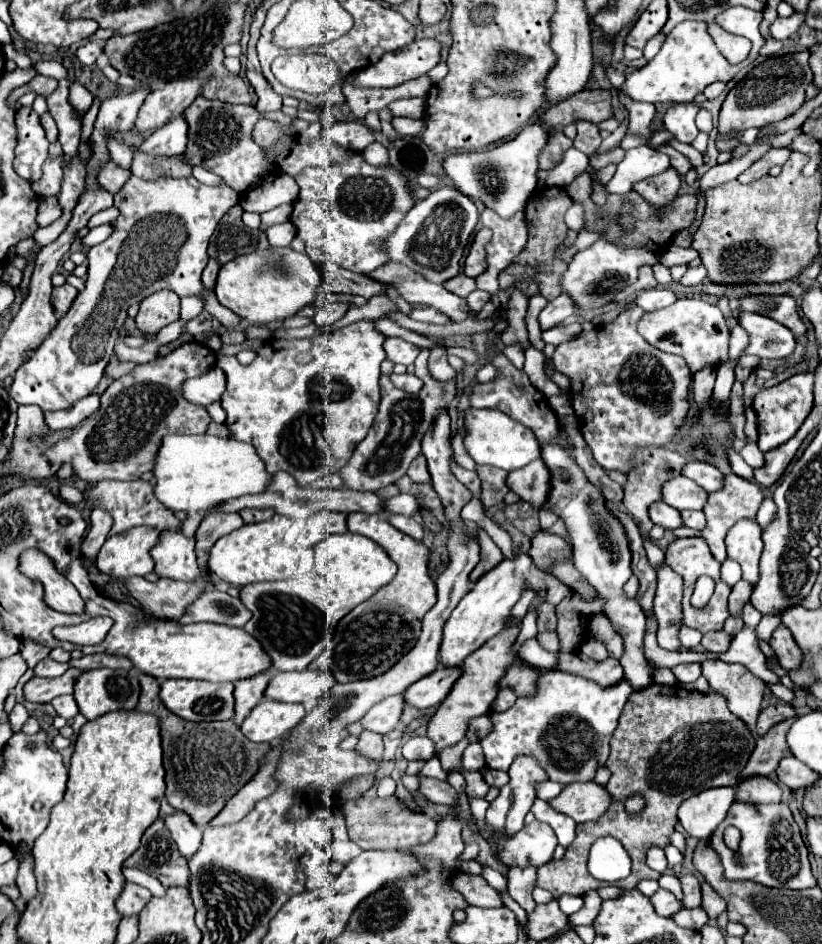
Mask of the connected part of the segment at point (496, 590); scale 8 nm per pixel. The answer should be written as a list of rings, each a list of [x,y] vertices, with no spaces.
[[[518,554],[514,560],[502,560],[496,568],[492,568],[488,574],[484,574],[474,588],[460,600],[460,604],[450,614],[444,634],[442,634],[442,646],[440,646],[440,662],[448,668],[458,668],[464,664],[464,658],[472,652],[476,652],[486,640],[490,640],[494,634],[498,634],[504,626],[506,616],[510,614],[512,606],[522,596],[524,586],[530,584],[534,590],[548,588],[548,600],[552,604],[558,604],[562,598],[566,598],[572,590],[562,584],[558,578],[538,570],[528,554]]]

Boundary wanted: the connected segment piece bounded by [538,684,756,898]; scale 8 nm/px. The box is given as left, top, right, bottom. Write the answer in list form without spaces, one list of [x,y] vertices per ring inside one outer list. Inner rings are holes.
[[[660,684],[632,692],[610,740],[610,758],[606,762],[612,772],[606,790],[612,794],[614,804],[600,820],[578,824],[576,838],[566,848],[564,858],[550,860],[548,866],[538,868],[538,886],[556,898],[562,894],[584,896],[588,890],[606,886],[592,878],[586,868],[588,850],[602,836],[618,838],[632,858],[632,874],[615,886],[631,890],[642,878],[660,878],[658,872],[646,866],[646,850],[650,846],[668,846],[668,836],[678,822],[676,810],[684,800],[708,788],[734,786],[754,746],[756,740],[750,728],[738,716],[730,714],[726,698],[718,692],[702,694]],[[636,792],[646,798],[646,808],[642,814],[630,816],[624,812],[622,798]]]

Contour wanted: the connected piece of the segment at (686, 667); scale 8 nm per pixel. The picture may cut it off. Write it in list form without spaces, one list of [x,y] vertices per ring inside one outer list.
[[[680,664],[680,666],[674,666],[672,672],[678,678],[678,682],[694,682],[702,674],[698,664]]]

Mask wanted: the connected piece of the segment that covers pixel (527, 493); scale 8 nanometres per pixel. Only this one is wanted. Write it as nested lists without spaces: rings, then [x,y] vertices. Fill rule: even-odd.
[[[538,458],[530,462],[524,468],[518,468],[514,472],[508,472],[506,486],[520,496],[520,500],[526,500],[534,504],[536,508],[542,508],[548,490],[550,490],[550,472],[546,470],[546,464]]]

